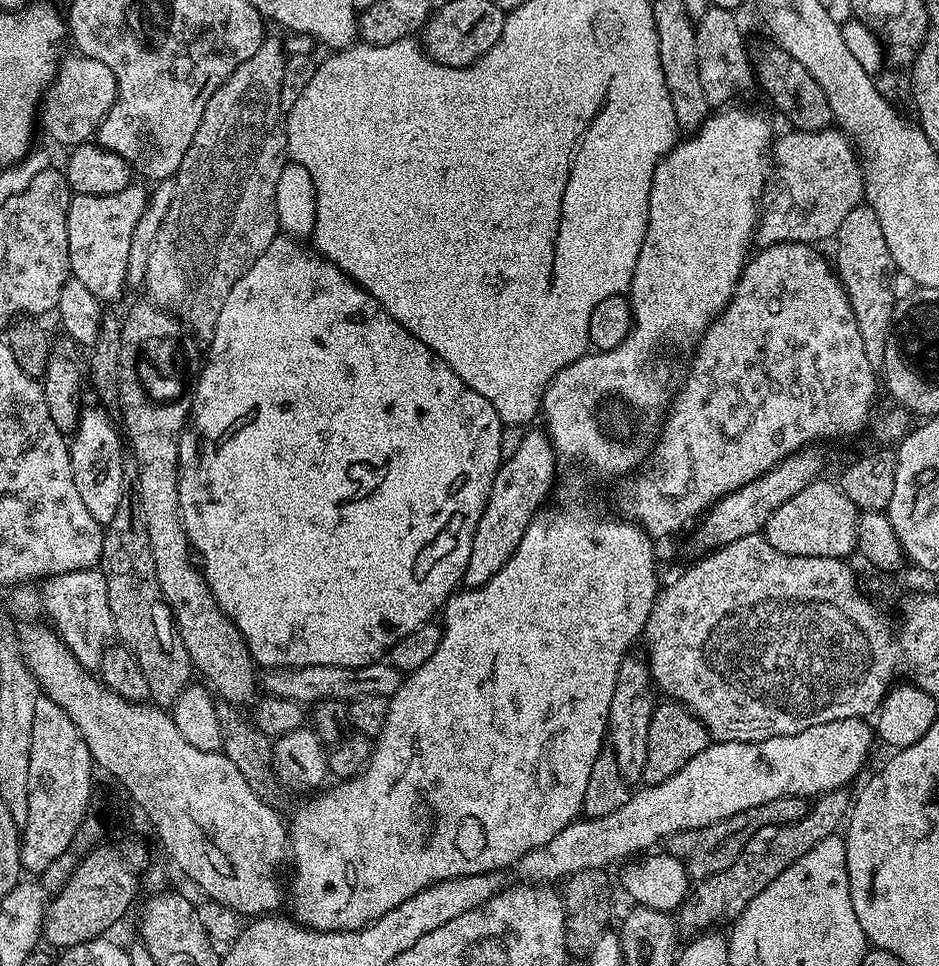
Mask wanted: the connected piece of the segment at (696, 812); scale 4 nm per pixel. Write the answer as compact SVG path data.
M842 718L838 722L822 722L822 726L810 726L810 730L802 730L789 736L775 736L758 742L719 742L709 743L702 754L694 754L678 774L666 778L661 784L649 784L641 787L641 792L633 791L629 795L626 806L614 810L614 814L577 818L566 825L546 846L538 846L523 856L515 865L514 872L521 876L521 881L533 884L548 884L563 881L575 872L591 872L604 870L615 860L627 861L637 854L647 853L655 849L656 843L667 841L676 832L694 830L696 827L710 826L722 822L732 815L741 814L751 807L771 802L783 796L802 796L815 798L836 788L848 788L851 780L864 768L868 760L868 751L874 744L874 728L864 718Z

